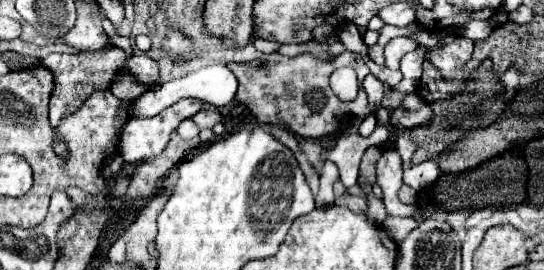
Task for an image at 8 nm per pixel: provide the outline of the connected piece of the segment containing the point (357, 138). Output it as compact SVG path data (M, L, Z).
M378 125L370 137L362 137L358 133L340 135L336 145L324 153L324 159L336 163L336 167L340 169L340 177L342 177L344 187L356 185L358 165L360 165L364 151L372 145L380 145L380 143L388 141L390 135L392 135L392 129L386 125Z

